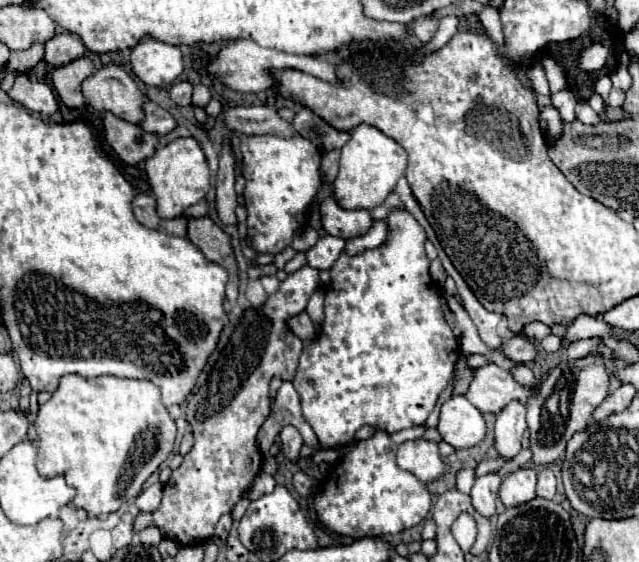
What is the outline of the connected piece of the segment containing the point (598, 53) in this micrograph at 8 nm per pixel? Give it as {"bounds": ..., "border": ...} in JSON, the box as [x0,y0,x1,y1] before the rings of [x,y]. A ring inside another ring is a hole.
{"bounds":[580,43,608,71],"border":[[[598,43],[588,47],[588,49],[584,49],[584,53],[580,57],[580,69],[584,69],[584,71],[600,69],[606,63],[606,55],[608,55],[608,49],[598,45]]]}

